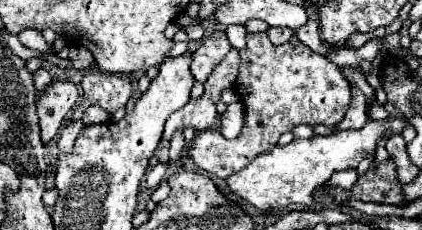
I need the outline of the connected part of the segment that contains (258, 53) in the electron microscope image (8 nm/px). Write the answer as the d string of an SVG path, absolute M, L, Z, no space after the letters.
M247 33L247 45L239 51L241 55L241 65L239 65L239 75L235 79L235 91L239 93L239 101L245 107L245 123L241 129L241 135L237 139L225 139L219 131L201 131L195 135L191 145L187 147L187 157L203 171L207 171L213 177L229 177L229 173L235 173L237 169L243 169L257 153L263 153L263 149L271 149L279 137L285 131L291 131L293 127L305 123L305 125L327 125L335 127L337 123L343 121L347 107L351 103L351 83L343 77L337 65L331 61L325 61L323 55L313 53L307 45L303 45L297 37L293 37L289 43L283 43L275 47L265 33Z

